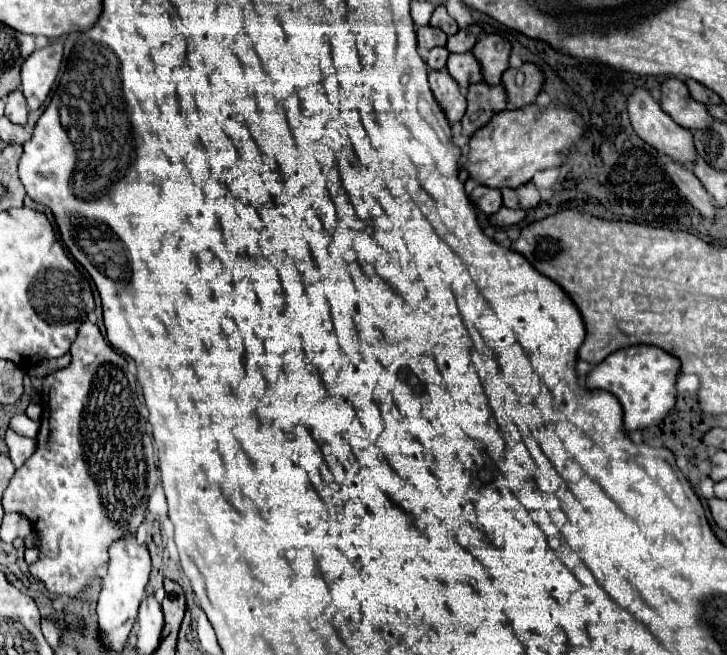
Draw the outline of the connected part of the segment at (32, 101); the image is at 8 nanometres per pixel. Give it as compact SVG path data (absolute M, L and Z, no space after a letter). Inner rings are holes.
M55 40L47 44L41 50L35 50L21 68L21 92L27 98L29 110L41 108L41 104L47 100L59 68L63 62L63 42Z

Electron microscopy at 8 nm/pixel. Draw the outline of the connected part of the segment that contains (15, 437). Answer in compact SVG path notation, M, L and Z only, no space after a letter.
M7 430L5 442L7 442L7 446L9 446L9 456L11 456L15 468L19 468L19 466L37 450L37 440L35 440L35 438L19 436L19 434L15 434L13 430Z

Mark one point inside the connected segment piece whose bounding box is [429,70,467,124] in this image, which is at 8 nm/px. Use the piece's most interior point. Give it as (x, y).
(447, 92)

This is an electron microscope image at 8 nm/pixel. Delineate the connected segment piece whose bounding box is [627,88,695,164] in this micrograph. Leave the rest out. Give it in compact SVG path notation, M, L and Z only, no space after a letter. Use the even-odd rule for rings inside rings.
M635 88L627 96L627 114L633 124L633 130L651 146L655 146L659 152L671 156L673 160L681 164L691 164L695 158L695 146L693 146L693 134L687 128L681 128L673 122L673 118L661 110L661 106L653 100L651 92L647 88Z

